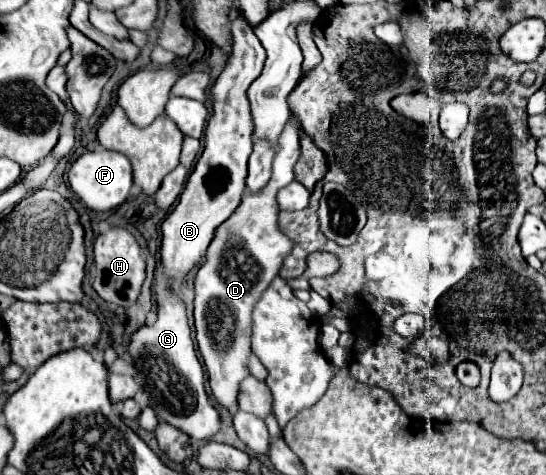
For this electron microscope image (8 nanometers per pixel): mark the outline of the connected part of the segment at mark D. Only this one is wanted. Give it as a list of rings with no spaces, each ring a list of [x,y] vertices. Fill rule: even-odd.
[[[291,118],[287,122],[287,126],[283,128],[283,134],[279,136],[279,152],[277,152],[277,160],[273,162],[273,176],[271,182],[259,190],[259,194],[251,194],[245,192],[241,204],[237,206],[235,214],[231,214],[231,218],[227,218],[227,222],[223,222],[223,226],[219,226],[215,230],[215,238],[211,240],[211,246],[207,248],[205,254],[205,262],[199,266],[197,274],[195,274],[195,328],[197,328],[197,346],[199,352],[203,356],[205,368],[209,372],[209,386],[211,392],[217,400],[217,404],[225,406],[231,414],[237,412],[237,394],[239,394],[239,384],[243,382],[243,378],[249,376],[249,354],[251,354],[251,312],[255,302],[261,298],[261,294],[265,292],[265,288],[271,284],[271,280],[279,274],[279,268],[285,260],[285,256],[291,252],[291,240],[279,230],[277,226],[277,202],[275,202],[275,194],[279,188],[287,186],[293,180],[293,166],[299,158],[299,126],[297,122]]]

